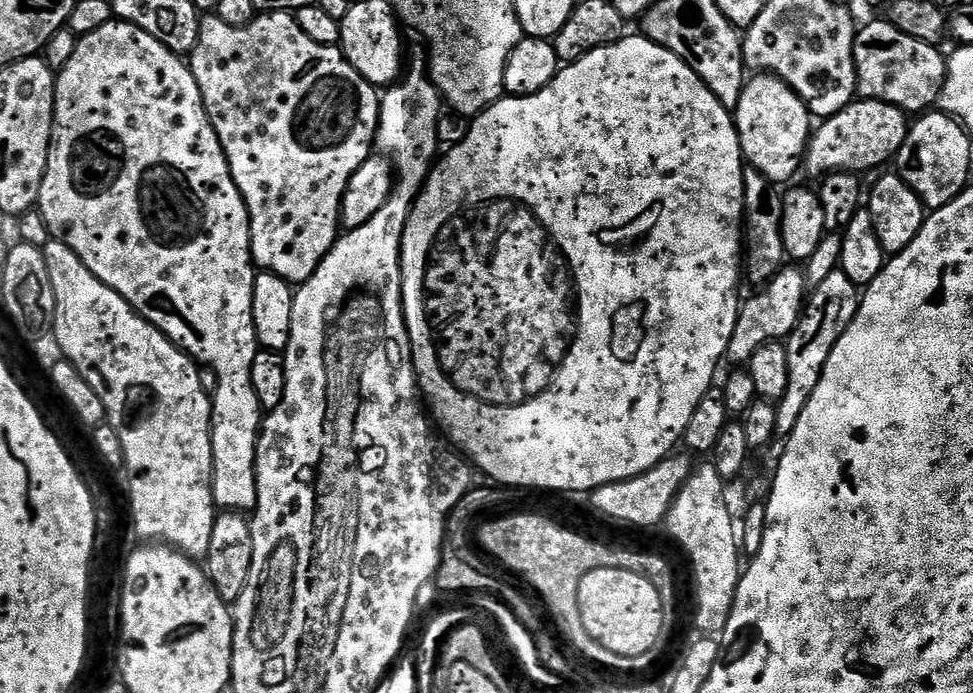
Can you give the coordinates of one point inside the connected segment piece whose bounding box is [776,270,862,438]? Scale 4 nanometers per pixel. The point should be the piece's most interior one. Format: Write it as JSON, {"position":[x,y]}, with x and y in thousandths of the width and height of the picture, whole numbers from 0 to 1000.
{"position":[853,443]}

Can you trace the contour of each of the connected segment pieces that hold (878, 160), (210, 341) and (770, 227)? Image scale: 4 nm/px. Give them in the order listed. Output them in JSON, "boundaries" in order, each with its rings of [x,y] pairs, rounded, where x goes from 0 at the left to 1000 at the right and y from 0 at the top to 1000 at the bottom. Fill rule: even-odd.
{"boundaries":[[[[881,141],[861,165],[842,175],[824,227],[825,247],[838,257],[846,257],[860,245],[889,251],[920,227],[931,205],[934,183],[934,169],[923,153]]],[[[117,26],[109,38],[101,38],[101,43],[97,43],[92,49],[88,49],[79,56],[76,78],[72,79],[72,87],[68,89],[66,98],[63,98],[58,113],[58,152],[55,153],[55,176],[53,177],[53,209],[49,218],[47,251],[43,257],[43,274],[41,276],[39,304],[45,313],[46,323],[52,335],[52,339],[57,342],[57,345],[66,348],[68,355],[72,355],[72,361],[76,361],[76,367],[80,367],[80,372],[83,378],[90,385],[92,395],[97,395],[109,413],[113,413],[113,418],[120,421],[120,424],[122,424],[126,433],[147,459],[147,462],[153,462],[163,479],[171,482],[171,488],[175,488],[175,494],[179,494],[188,508],[193,509],[193,512],[201,521],[202,527],[217,528],[220,534],[220,540],[223,541],[223,560],[218,571],[218,719],[223,734],[242,736],[247,742],[255,742],[258,740],[263,730],[263,639],[267,635],[267,620],[269,616],[269,590],[265,577],[265,569],[263,569],[261,563],[261,553],[258,550],[258,530],[261,527],[261,517],[265,506],[263,478],[259,469],[261,407],[265,397],[265,388],[263,382],[259,380],[257,315],[253,303],[253,291],[249,286],[249,280],[245,274],[245,268],[236,251],[236,240],[234,238],[232,222],[228,216],[228,205],[224,205],[224,193],[220,188],[220,182],[212,165],[210,149],[208,147],[208,136],[203,130],[203,118],[199,113],[197,100],[190,88],[188,92],[185,87],[188,85],[186,85],[182,76],[175,74],[171,66],[166,66],[166,61],[162,61],[162,55],[150,49],[150,43],[146,43],[137,35],[132,35],[122,26]]],[[[772,240],[765,244],[765,343],[764,356],[767,368],[763,387],[767,404],[776,413],[790,410],[803,387],[807,385],[806,351],[804,349],[804,309],[806,284],[779,244]]]]}

